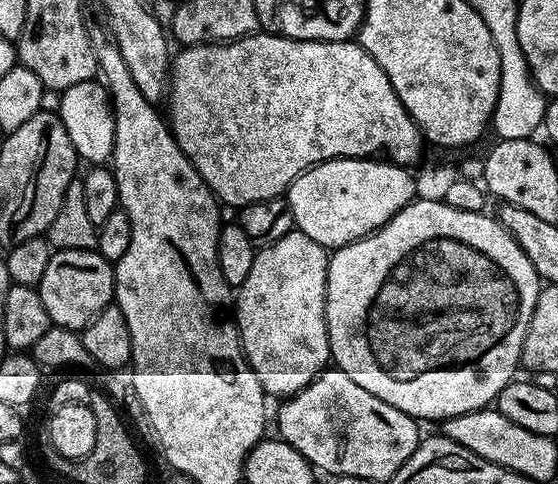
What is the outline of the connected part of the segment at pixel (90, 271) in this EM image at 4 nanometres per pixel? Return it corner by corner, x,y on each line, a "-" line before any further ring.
54,250
47,261
37,292
47,309
50,324
55,327
66,327
68,331
78,333
92,321
104,307
114,302
113,293
114,264
103,256
92,251
58,251

